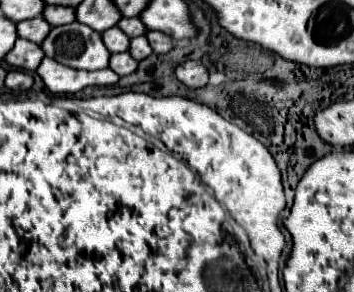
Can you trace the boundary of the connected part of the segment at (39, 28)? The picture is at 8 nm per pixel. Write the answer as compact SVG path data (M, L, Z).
M35 17L35 19L29 19L29 21L19 21L17 23L17 35L27 39L27 41L33 41L33 43L41 43L47 33L49 33L49 25L45 19L41 17Z

